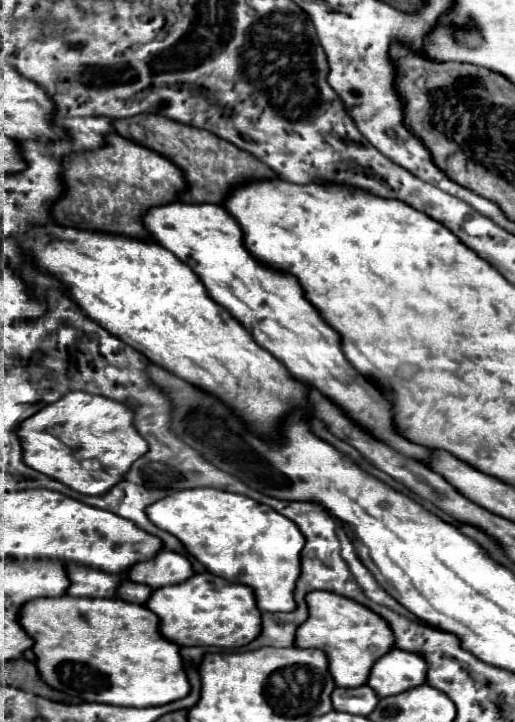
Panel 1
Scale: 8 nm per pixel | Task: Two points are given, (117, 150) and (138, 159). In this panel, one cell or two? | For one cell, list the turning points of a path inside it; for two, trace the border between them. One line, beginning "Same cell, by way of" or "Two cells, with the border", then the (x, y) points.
Same cell, by way of (119, 149)

